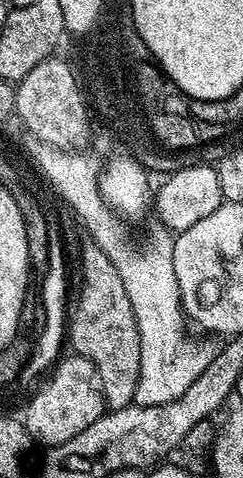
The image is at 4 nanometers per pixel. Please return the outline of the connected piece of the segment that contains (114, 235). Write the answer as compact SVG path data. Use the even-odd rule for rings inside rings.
M97 208L97 212L93 212L93 216L85 216L81 221L84 230L89 231L88 239L92 243L99 246L99 250L103 250L103 254L107 254L107 258L111 258L111 262L115 262L115 270L119 270L119 278L123 278L123 286L127 289L127 298L131 298L131 310L135 310L135 322L139 326L139 386L135 386L134 404L139 406L163 406L167 402L175 402L175 398L179 398L187 390L187 386L191 386L191 382L195 382L199 378L199 374L203 374L203 370L207 370L207 366L217 355L218 345L213 345L214 341L209 338L201 338L205 340L185 340L185 328L187 329L187 317L181 308L181 295L179 294L179 282L175 282L175 262L173 261L173 241L175 239L174 233L161 225L161 223L154 223L154 228L149 228L145 232L145 237L136 244L135 241L129 237L129 232L125 229L126 221L122 219L112 208Z

